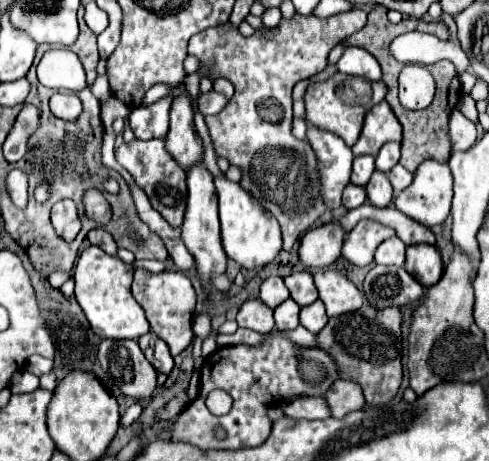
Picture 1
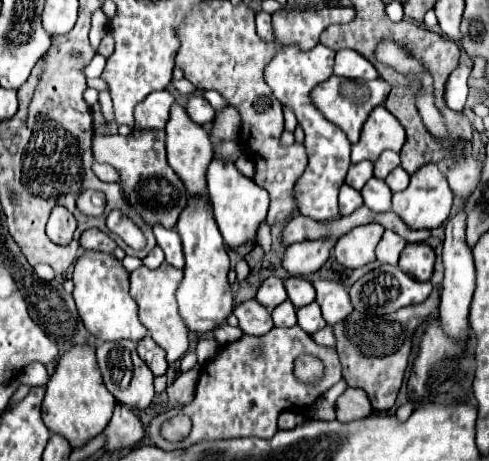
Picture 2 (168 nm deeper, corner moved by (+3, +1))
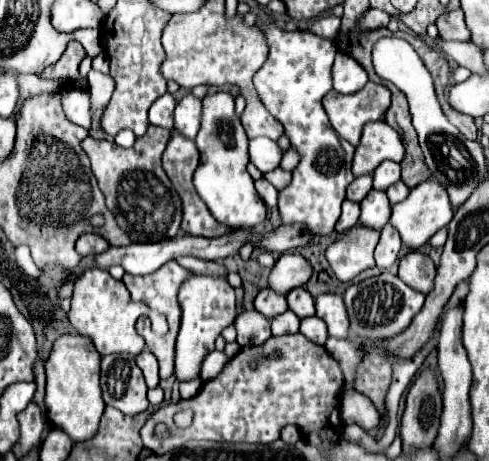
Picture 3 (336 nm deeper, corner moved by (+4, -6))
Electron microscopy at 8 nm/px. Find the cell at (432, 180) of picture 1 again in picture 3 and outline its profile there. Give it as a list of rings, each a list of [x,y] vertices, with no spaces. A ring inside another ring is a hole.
[[[430,178],[428,182],[420,182],[416,188],[410,190],[410,196],[398,204],[392,206],[392,216],[390,224],[400,232],[402,242],[408,248],[420,248],[422,244],[428,242],[430,236],[434,236],[440,228],[444,228],[454,216],[452,204],[448,200],[448,192],[436,184],[436,178]]]

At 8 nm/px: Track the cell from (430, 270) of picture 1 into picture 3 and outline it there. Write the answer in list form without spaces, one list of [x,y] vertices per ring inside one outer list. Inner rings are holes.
[[[412,250],[406,256],[400,258],[398,266],[398,276],[414,290],[428,294],[434,286],[434,276],[436,276],[436,266],[430,256]]]

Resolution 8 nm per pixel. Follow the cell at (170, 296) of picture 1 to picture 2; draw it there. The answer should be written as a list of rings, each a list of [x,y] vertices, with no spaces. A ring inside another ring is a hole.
[[[163,263],[161,267],[157,269],[147,269],[147,267],[137,267],[135,271],[131,271],[131,297],[137,301],[137,307],[139,307],[139,319],[141,323],[147,327],[151,339],[161,347],[165,349],[167,353],[167,363],[175,363],[179,361],[185,351],[187,351],[187,327],[183,323],[183,319],[179,317],[179,311],[177,311],[177,301],[175,301],[175,291],[177,291],[177,285],[183,277],[183,271],[169,265],[169,263]]]

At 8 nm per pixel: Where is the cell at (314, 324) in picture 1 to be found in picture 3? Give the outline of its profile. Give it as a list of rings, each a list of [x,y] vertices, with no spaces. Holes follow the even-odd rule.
[[[308,316],[308,318],[302,318],[302,322],[300,322],[300,332],[308,338],[308,340],[312,340],[312,342],[316,342],[316,344],[324,344],[326,342],[326,338],[328,338],[328,334],[326,334],[326,324],[324,324],[324,320],[320,320],[318,316]]]

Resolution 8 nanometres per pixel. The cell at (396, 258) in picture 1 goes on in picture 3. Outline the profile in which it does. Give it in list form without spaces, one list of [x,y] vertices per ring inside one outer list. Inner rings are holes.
[[[386,224],[384,230],[380,232],[380,242],[376,246],[376,266],[382,270],[392,268],[400,258],[400,248],[402,248],[400,234],[390,224]]]

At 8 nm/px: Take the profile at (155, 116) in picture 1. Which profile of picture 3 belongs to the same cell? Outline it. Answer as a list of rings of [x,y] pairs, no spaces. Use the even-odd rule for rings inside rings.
[[[166,92],[164,96],[160,96],[160,98],[152,104],[152,108],[150,108],[150,112],[148,112],[150,124],[172,130],[172,128],[174,128],[174,124],[172,124],[174,106],[176,106],[176,102],[174,102],[174,98],[172,98],[170,92]]]

